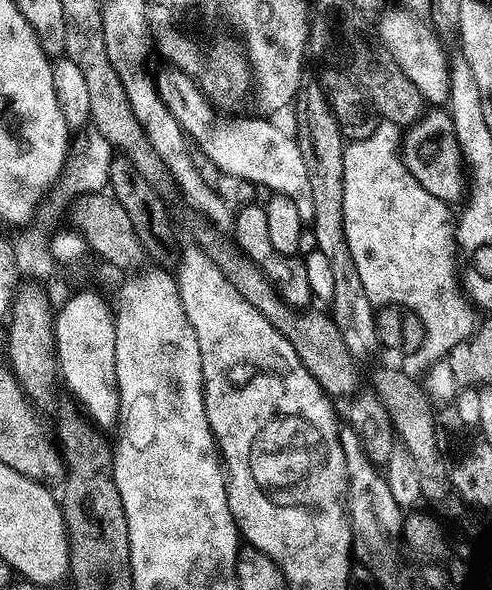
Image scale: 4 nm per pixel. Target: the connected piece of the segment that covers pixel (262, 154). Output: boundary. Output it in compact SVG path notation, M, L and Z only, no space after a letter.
M184 77L183 114L181 125L184 134L200 152L227 176L263 186L273 194L292 199L302 219L314 215L310 165L296 140L285 130L261 118L207 118L209 102L192 77Z

